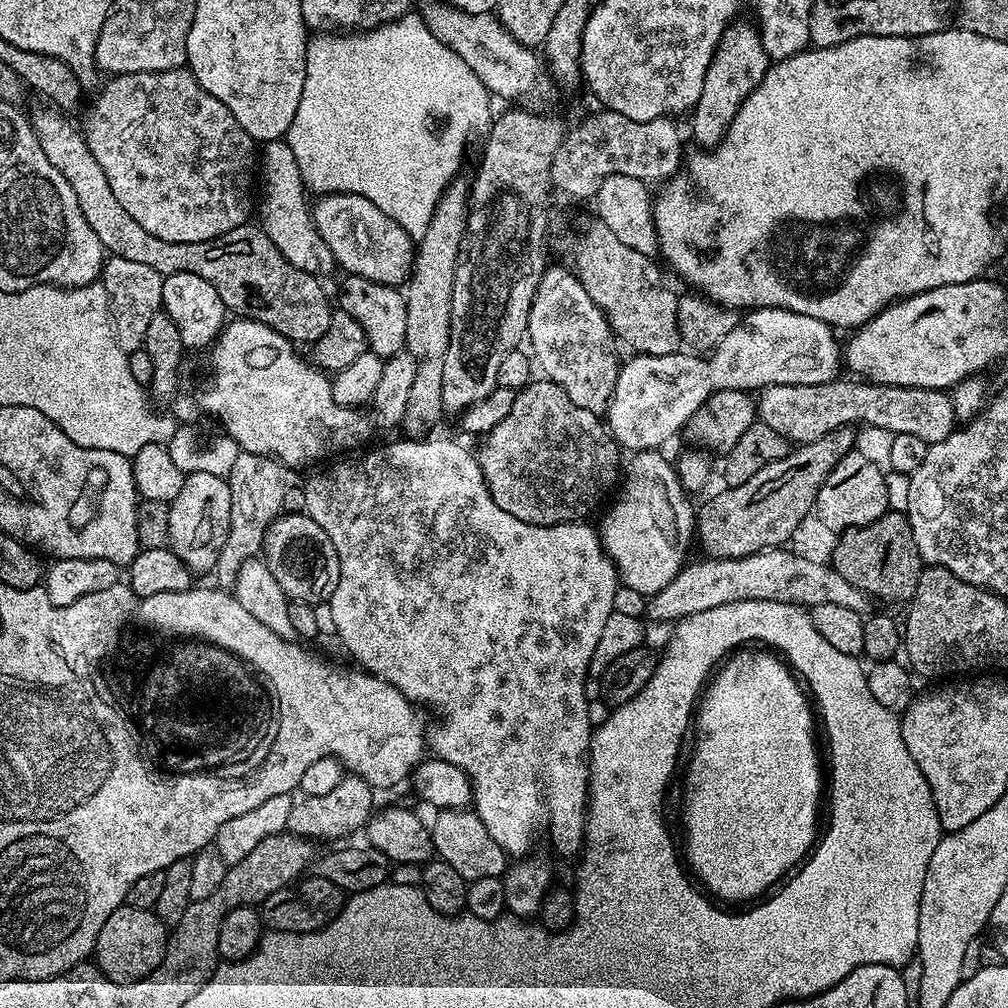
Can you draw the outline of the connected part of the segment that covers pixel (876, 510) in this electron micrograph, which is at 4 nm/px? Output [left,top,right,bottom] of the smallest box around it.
[815,450,889,534]

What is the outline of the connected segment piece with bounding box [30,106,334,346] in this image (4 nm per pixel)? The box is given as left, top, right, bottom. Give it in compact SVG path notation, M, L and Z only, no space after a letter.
M47 107L30 116L32 130L50 166L54 166L54 170L66 178L70 190L74 190L74 198L78 198L78 206L82 206L82 218L86 218L90 230L98 234L98 242L102 242L105 253L150 266L162 277L183 272L198 274L198 278L210 282L210 286L218 290L218 298L222 298L229 313L262 322L297 345L311 346L330 330L334 304L328 301L320 285L323 283L306 270L298 270L298 266L286 262L263 228L235 228L230 234L206 242L162 242L162 238L146 234L146 230L126 214L118 198L114 198L114 190L110 190L110 182L106 182L106 174L102 174L102 166L98 166L94 154L90 154L83 131L78 130L77 125L75 128L63 111Z

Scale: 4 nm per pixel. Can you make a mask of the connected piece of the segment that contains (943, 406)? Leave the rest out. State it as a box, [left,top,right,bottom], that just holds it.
[756,378,957,446]

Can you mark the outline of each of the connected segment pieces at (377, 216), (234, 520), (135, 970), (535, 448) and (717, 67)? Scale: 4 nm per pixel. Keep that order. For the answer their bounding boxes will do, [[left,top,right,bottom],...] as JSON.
[[311,192,414,286],[214,451,297,589],[94,902,169,984],[475,378,622,524],[690,23,770,146]]

